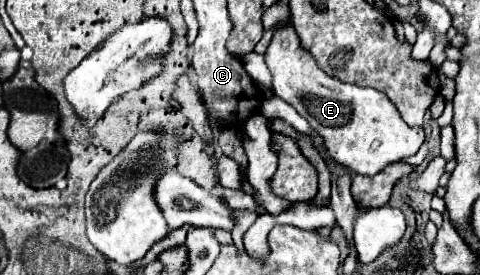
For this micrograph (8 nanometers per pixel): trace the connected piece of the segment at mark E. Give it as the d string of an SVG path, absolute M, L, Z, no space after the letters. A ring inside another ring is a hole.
M280 23L268 51L266 65L272 73L274 93L290 103L316 129L328 147L330 157L360 175L376 175L388 163L416 155L424 143L424 129L410 127L400 117L394 103L380 91L356 87L328 77L304 51L292 23Z

